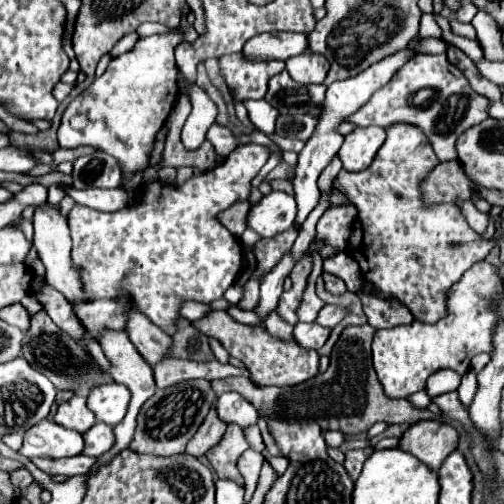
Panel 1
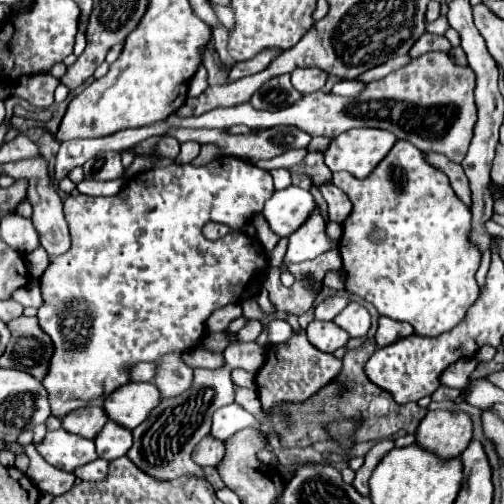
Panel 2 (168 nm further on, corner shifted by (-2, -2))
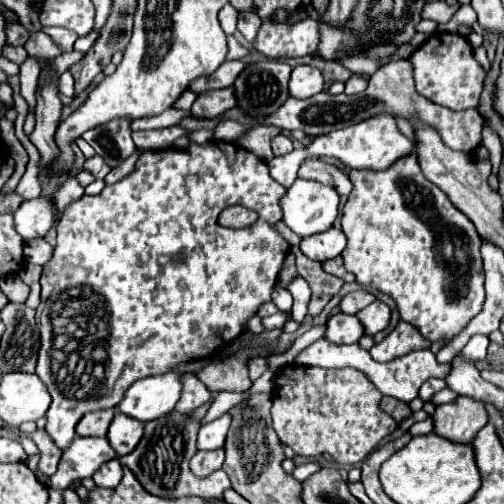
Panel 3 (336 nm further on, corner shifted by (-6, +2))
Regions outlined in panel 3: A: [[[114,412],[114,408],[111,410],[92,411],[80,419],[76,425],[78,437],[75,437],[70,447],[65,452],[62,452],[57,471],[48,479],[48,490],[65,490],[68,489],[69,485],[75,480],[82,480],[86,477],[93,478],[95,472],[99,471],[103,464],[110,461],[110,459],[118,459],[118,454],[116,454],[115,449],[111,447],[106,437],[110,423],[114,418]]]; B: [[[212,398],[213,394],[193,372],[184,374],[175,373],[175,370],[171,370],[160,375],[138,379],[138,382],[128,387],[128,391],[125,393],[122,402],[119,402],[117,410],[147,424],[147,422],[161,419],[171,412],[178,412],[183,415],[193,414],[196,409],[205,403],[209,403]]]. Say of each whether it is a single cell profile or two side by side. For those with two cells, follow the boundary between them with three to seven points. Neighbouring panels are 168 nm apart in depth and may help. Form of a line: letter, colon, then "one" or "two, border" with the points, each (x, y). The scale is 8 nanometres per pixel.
A: two, border (78, 436), (92, 436), (105, 436)
B: two, border (184, 374), (182, 376), (180, 397), (174, 406), (174, 411)

